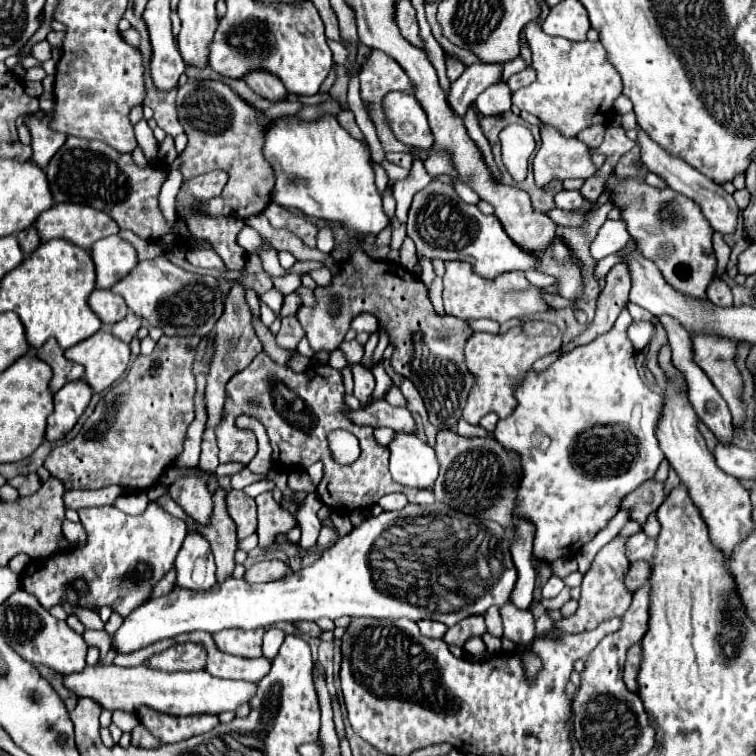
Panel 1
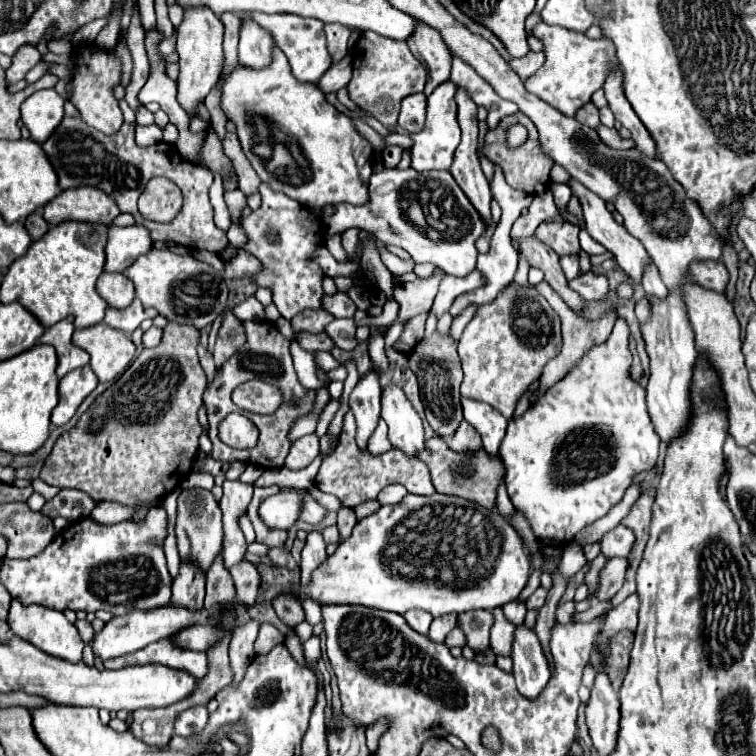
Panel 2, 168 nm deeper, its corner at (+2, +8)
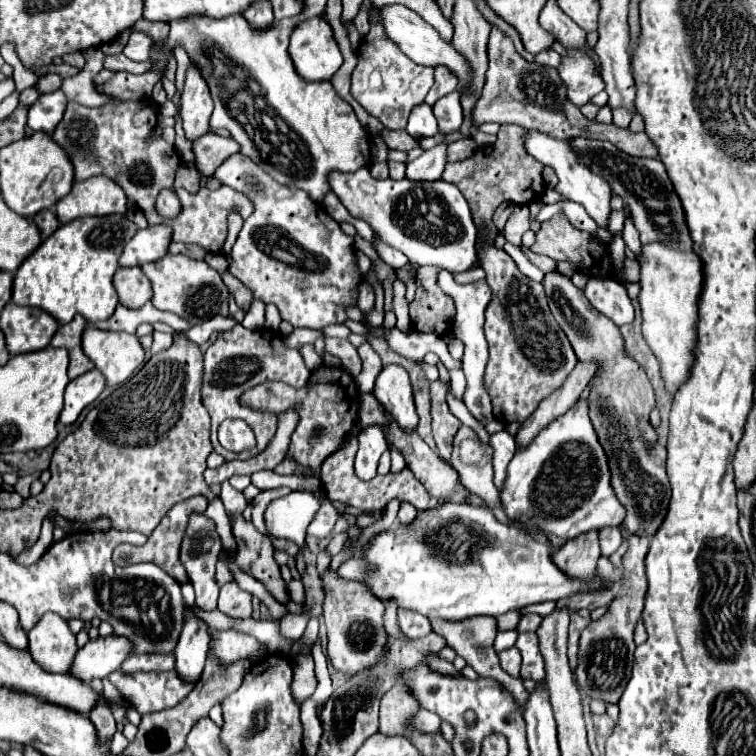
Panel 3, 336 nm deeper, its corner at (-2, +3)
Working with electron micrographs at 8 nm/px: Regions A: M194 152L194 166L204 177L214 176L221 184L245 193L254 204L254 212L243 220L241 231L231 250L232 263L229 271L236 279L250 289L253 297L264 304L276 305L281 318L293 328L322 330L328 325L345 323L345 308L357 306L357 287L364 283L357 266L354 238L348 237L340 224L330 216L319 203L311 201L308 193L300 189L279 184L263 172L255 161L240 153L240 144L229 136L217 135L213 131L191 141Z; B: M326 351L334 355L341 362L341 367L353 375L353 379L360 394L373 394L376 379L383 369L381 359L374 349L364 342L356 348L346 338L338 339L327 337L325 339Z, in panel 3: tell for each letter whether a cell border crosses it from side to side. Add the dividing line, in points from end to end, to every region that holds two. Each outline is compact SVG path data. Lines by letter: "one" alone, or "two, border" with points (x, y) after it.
A: two, border (239, 152), (231, 154), (213, 172), (213, 175)
B: two, border (357, 348), (356, 352), (361, 361), (361, 368), (358, 373), (353, 375)

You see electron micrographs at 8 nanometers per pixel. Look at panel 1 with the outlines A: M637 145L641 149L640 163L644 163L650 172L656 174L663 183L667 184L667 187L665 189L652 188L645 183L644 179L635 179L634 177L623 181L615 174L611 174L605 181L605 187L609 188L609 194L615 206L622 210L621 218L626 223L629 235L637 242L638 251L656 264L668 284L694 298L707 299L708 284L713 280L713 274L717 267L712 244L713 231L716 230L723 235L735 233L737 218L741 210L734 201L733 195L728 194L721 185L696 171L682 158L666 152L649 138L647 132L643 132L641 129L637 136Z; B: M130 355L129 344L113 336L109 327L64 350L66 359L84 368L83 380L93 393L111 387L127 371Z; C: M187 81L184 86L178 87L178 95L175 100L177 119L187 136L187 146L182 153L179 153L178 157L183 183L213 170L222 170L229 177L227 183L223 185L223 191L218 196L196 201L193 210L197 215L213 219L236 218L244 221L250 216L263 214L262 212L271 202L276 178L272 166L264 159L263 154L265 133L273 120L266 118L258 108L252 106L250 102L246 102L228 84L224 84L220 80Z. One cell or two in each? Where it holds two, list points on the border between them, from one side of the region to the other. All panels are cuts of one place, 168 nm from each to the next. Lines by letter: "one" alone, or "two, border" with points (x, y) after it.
A: two, border (667, 187), (693, 199), (699, 205), (703, 216), (713, 230)
B: one
C: one

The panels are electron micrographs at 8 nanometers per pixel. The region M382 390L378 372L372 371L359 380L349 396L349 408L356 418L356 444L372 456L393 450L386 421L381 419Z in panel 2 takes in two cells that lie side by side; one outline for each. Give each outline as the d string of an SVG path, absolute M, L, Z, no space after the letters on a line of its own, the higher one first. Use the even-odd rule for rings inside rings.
M378 372L366 373L352 390L350 407L356 420L356 444L360 451L367 451L370 437L381 420L381 393Z
M381 419L378 421L378 426L370 437L367 451L372 456L381 456L382 453L388 453L393 450L393 446L388 438L388 428L386 421Z

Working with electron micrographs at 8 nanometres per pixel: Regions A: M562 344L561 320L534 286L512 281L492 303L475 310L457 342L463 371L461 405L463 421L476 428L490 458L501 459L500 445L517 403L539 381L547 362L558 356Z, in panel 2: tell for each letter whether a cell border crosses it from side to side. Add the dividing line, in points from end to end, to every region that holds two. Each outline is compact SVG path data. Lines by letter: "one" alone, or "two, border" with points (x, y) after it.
A: two, border (462, 396), (488, 403), (509, 420)

